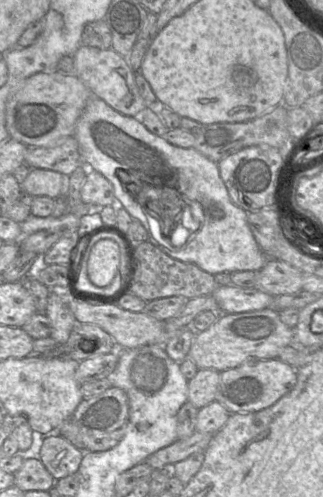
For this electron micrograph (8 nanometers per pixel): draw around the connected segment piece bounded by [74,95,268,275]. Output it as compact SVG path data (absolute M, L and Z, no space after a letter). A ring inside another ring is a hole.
M92 95L78 119L75 138L79 144L82 162L88 168L103 174L112 184L115 205L125 208L132 218L138 219L148 233L148 241L167 255L186 263L192 263L200 269L216 275L221 272L259 271L267 262L266 254L259 247L247 221L247 211L236 205L222 180L217 162L214 162L194 147L182 148L169 143L161 136L150 132L145 125L133 116L123 115L102 99ZM149 183L169 187L180 194L180 200L193 200L201 204L204 210L204 222L200 229L190 234L189 240L179 250L171 250L159 243L153 236L148 218L137 200L139 184Z

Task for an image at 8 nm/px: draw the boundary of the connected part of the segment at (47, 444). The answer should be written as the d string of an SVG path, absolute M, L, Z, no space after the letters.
M45 435L34 452L55 480L75 474L84 457L84 451L60 436Z

